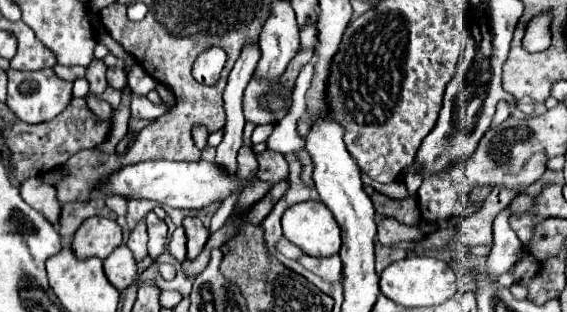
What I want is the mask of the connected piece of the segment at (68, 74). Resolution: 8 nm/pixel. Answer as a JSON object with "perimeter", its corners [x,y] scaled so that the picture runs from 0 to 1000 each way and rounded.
{"perimeter":[[[95,208],[95,234],[113,253],[113,260],[131,260],[148,240],[148,215],[113,215],[113,208]]]}

